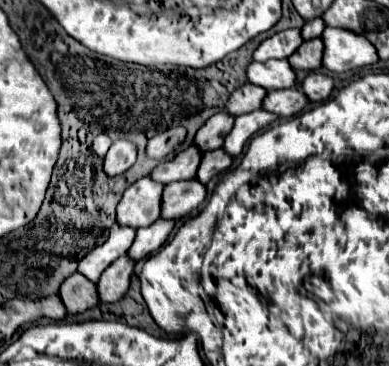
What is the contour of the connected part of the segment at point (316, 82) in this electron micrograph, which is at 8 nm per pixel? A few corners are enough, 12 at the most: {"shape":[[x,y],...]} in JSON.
{"shape":[[309,73],[301,91],[311,103],[325,101],[333,91],[333,79]]}

